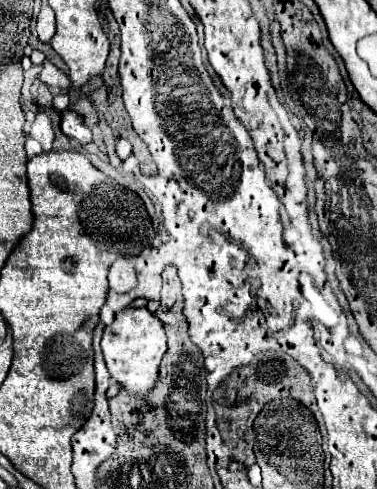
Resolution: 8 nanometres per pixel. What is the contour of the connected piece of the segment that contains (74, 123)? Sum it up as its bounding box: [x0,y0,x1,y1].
[60,109,92,143]

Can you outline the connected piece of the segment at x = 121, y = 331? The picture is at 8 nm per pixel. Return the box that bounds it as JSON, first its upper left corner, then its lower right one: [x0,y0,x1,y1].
[102,307,166,401]

